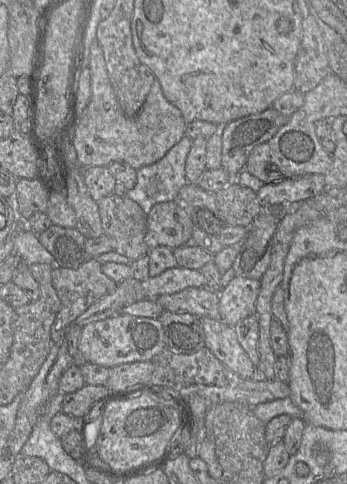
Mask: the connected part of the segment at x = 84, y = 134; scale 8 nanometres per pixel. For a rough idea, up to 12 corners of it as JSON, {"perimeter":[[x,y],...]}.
{"perimeter":[[98,40],[91,100],[72,136],[83,168],[138,170],[185,136],[157,79],[128,117]]}

